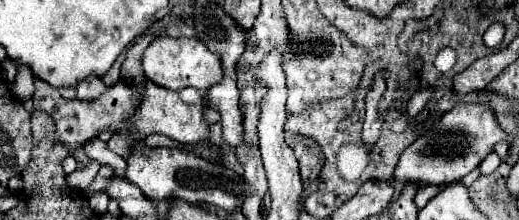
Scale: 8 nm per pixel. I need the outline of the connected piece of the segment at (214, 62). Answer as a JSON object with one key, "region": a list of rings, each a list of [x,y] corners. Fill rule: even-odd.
{"region":[[[161,35],[151,41],[151,45],[145,49],[143,55],[143,69],[147,79],[157,83],[159,87],[179,91],[185,87],[207,91],[211,85],[219,83],[223,77],[221,71],[221,57],[213,51],[209,51],[199,39],[171,39],[167,35]]]}

